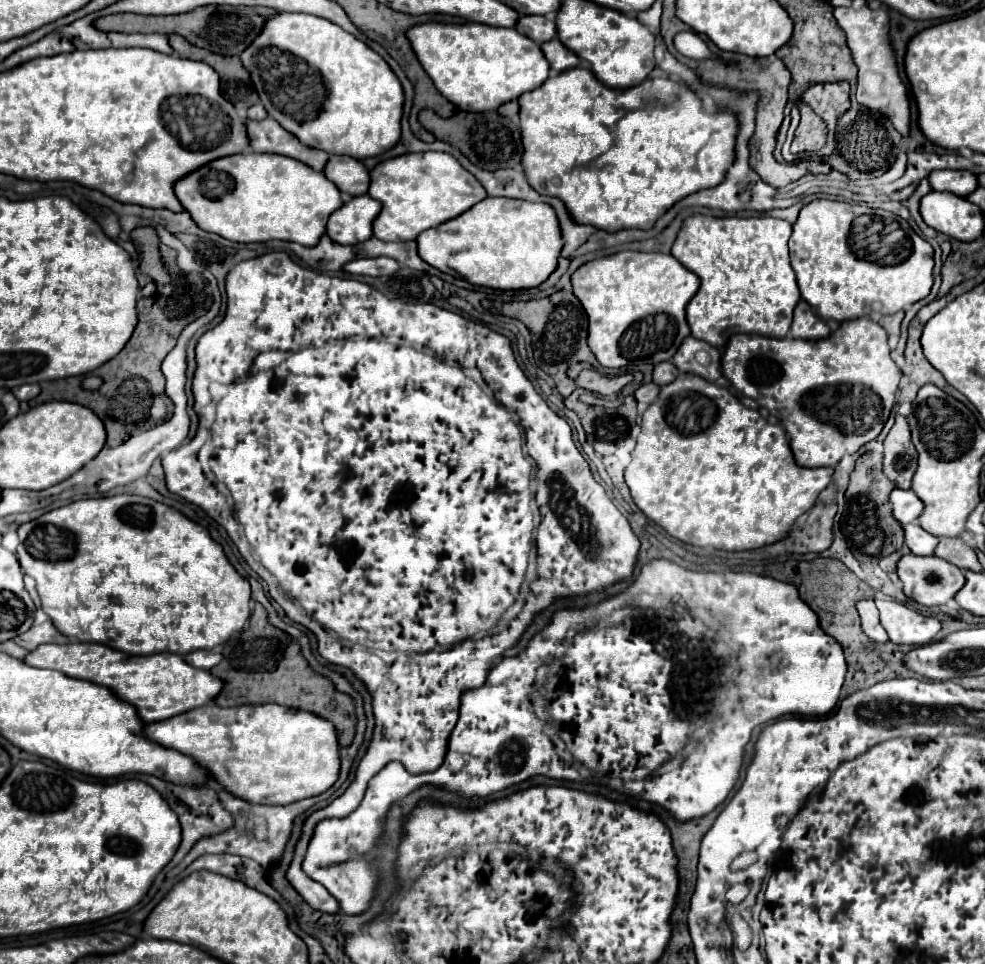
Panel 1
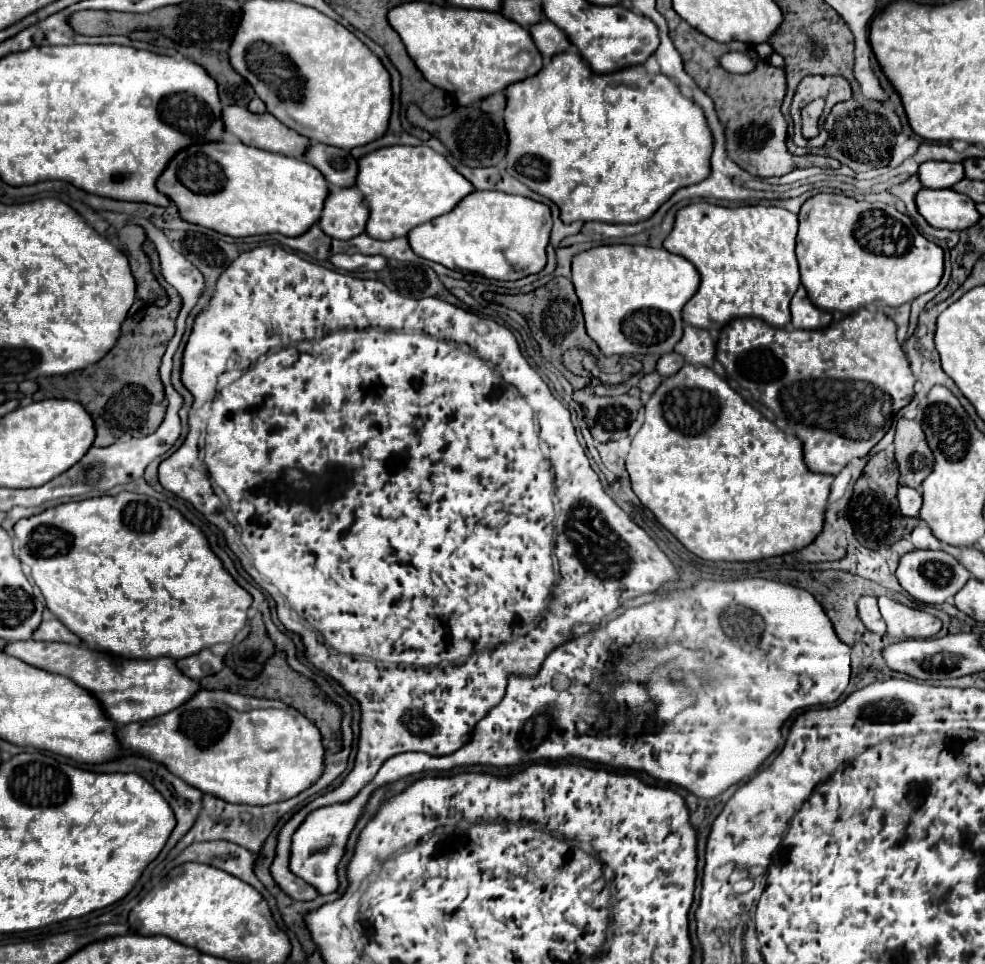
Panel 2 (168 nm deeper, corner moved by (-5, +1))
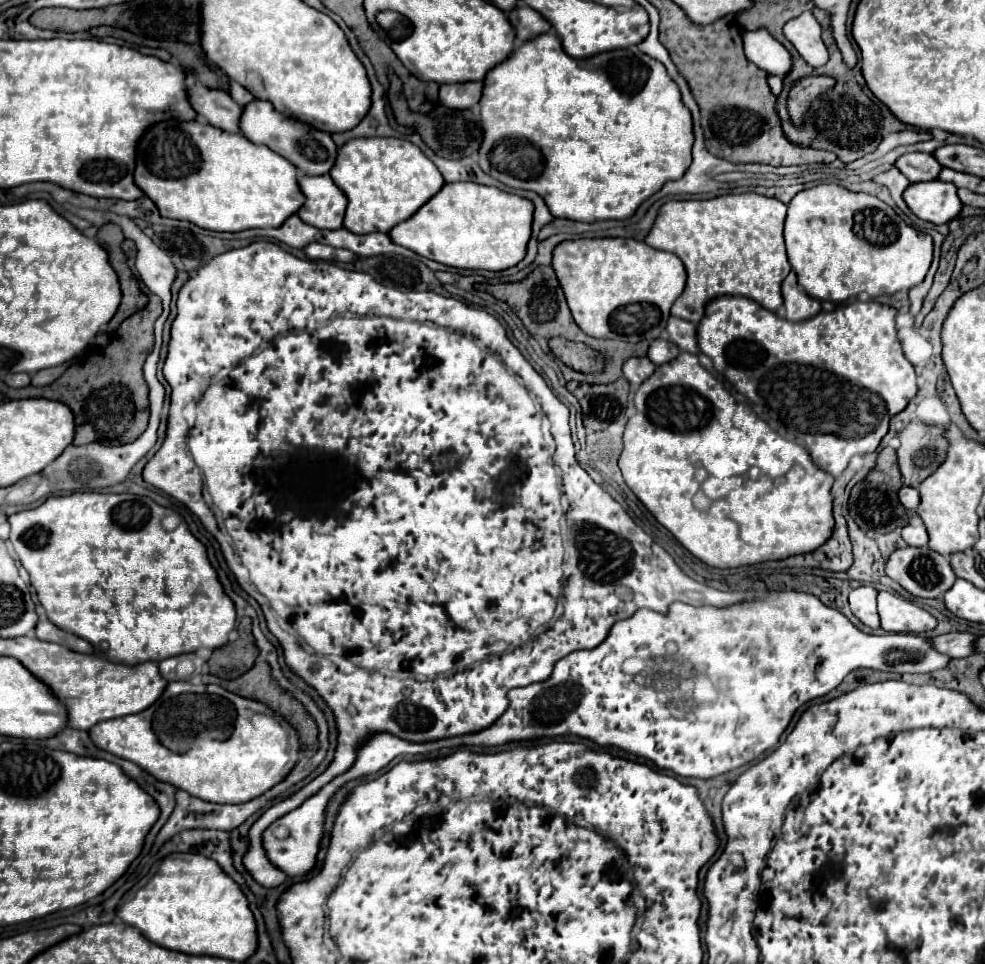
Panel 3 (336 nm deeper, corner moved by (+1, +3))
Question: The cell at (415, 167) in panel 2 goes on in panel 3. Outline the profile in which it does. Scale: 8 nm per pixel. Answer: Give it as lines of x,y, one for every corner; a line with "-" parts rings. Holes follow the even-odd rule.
359,137
349,141
345,147
339,149
337,167
333,167
331,177
343,189
349,201
343,225
357,235
375,231
389,233
389,229
393,229
397,223
411,219
421,209
421,205
425,205
431,197
435,197
445,185
445,179
435,167
435,163
417,145
395,137

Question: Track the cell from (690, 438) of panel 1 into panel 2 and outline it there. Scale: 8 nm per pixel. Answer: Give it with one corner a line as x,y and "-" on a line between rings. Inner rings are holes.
683,365
679,373
663,379
663,383
655,389
655,395
651,395
651,399
645,403
645,423
631,441
631,449
627,453
627,471
631,475
631,485
639,501
647,509
651,509
657,521
665,529
669,529
691,553
707,561
757,561
773,555
793,553
807,547
807,543
815,539
815,535
819,535
819,531
823,529
823,515
827,507
829,489
833,483
831,475
819,475
807,469
807,465
803,463
803,445
795,435
783,433
773,421
765,419
737,391
733,391
725,379
715,375
713,369
691,365

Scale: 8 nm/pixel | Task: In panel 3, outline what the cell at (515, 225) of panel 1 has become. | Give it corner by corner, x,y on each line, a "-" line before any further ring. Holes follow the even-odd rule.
447,183
433,201
427,201
415,217
405,223
395,225
389,231
393,243
415,251
421,257
433,259
437,263
455,267
455,269
485,269
485,271
505,271
515,267
527,255
527,243
531,239
533,225
533,203
525,197
501,191
497,187
487,187
479,183

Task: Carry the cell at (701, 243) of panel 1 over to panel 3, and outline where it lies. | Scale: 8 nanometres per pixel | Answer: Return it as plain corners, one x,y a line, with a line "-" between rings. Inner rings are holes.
757,193
667,201
645,243
675,253
685,265
687,285
673,303
671,315
697,325
707,303
719,295
743,295
769,311
777,311
783,305
781,283
791,271
783,241
785,217
787,207
781,201

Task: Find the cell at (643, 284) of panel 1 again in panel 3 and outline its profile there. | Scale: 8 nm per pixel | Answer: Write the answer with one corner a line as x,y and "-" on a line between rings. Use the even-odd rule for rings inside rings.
575,239
563,241
553,251
553,269
565,291
571,315
581,331
595,339
619,339
619,341
655,341
665,333
671,317
669,309
683,293
687,283
687,271
681,259
673,253
649,247
635,239

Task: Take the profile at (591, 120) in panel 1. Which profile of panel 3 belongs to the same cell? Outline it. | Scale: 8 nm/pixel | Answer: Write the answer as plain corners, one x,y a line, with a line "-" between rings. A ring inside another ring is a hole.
553,31
521,45
519,49
513,51
513,57
509,57
509,61
503,61
503,65
497,65
497,69
489,71
489,77
485,77
485,87
481,97
481,123
485,129
485,143
481,143
479,149
479,165
481,169
485,169
485,173
489,173
491,177
499,179
501,183
513,189
535,191
545,199
553,217
575,219
583,223
595,223
605,219
629,219
639,209
639,205
645,199
649,199
653,193
657,193
667,181
681,179
685,175
685,171
691,165
691,147
695,137
691,111
683,105
675,81
665,73
665,67
657,59
641,51
629,51
629,49
599,53
589,59
573,59
563,51
561,39

